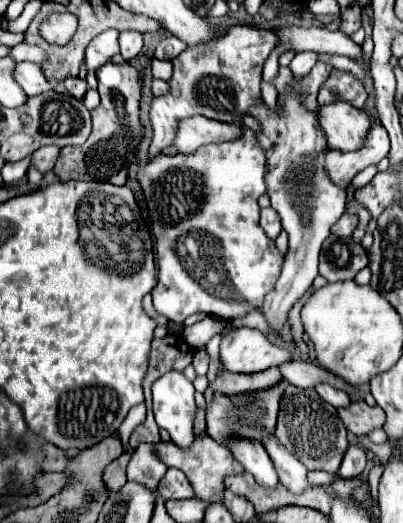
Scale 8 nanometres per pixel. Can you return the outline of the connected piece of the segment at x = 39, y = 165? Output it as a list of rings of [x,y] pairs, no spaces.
[[[48,145],[48,147],[40,147],[34,155],[32,155],[32,163],[36,165],[36,169],[40,173],[46,173],[54,167],[56,159],[58,159],[58,153],[60,153],[60,147],[56,145]]]

